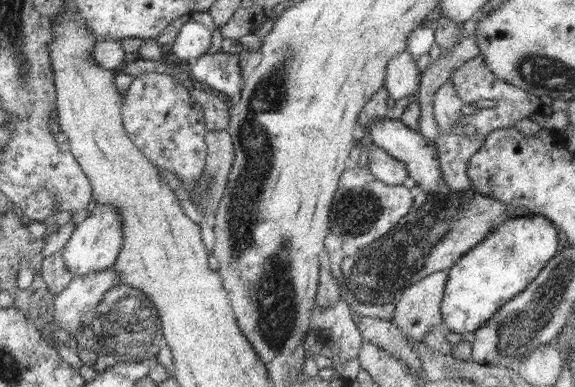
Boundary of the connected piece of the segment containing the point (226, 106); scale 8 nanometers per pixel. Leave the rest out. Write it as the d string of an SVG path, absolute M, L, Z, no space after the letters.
M197 88L189 90L189 92L191 98L193 98L197 104L200 104L208 130L226 130L228 128L230 121L230 104L224 97L220 96L218 93L212 92L209 94L209 92L198 90Z

